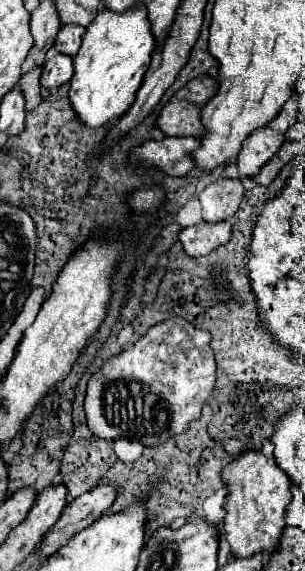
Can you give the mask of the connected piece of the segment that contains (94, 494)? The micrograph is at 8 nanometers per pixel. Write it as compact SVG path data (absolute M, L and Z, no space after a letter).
M96 485L88 493L68 503L62 511L60 521L44 535L42 555L56 553L56 549L60 549L60 545L66 545L66 541L70 541L74 533L92 525L100 515L106 513L108 507L112 507L116 495L118 489L114 489L112 485Z

